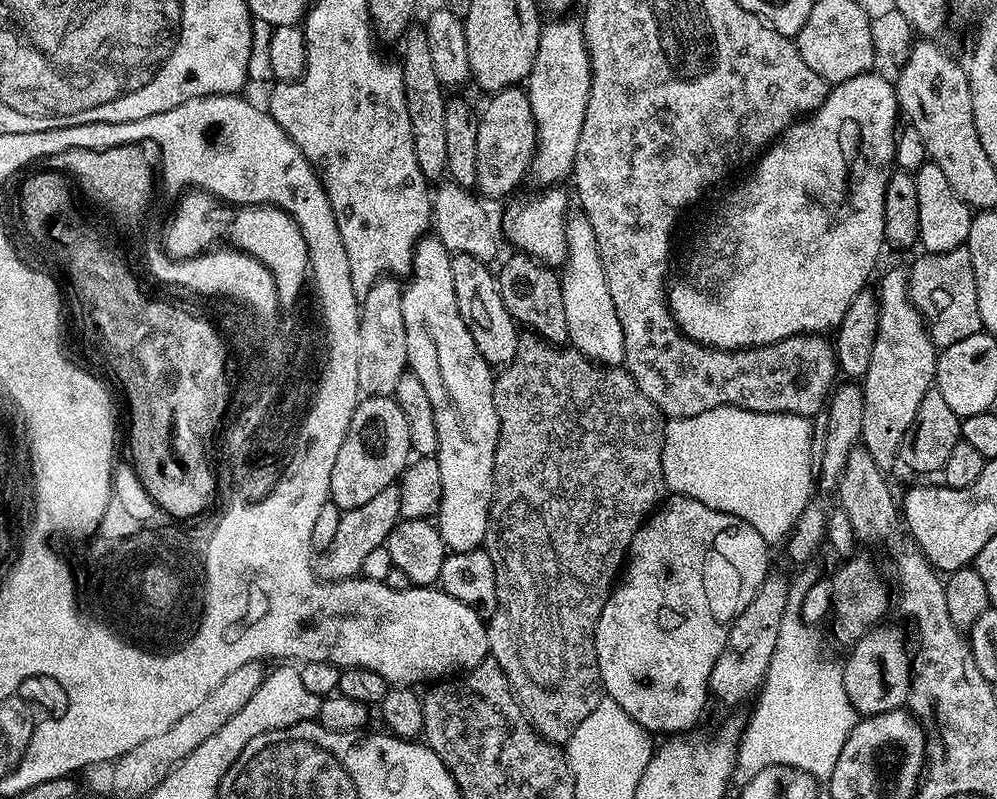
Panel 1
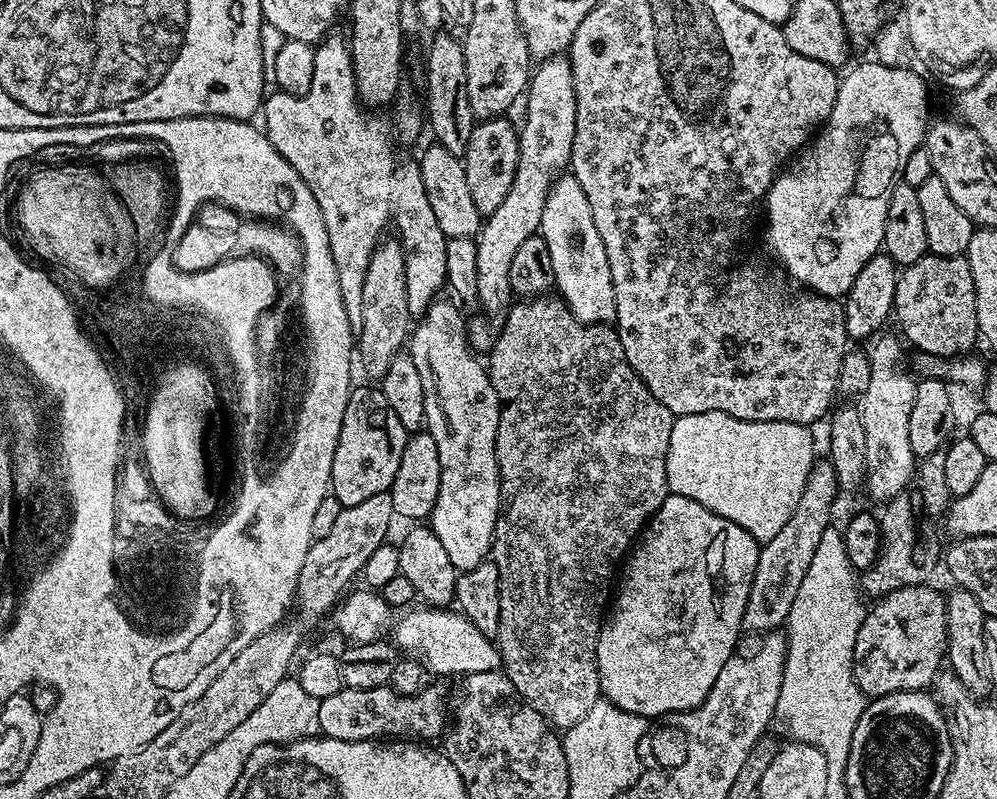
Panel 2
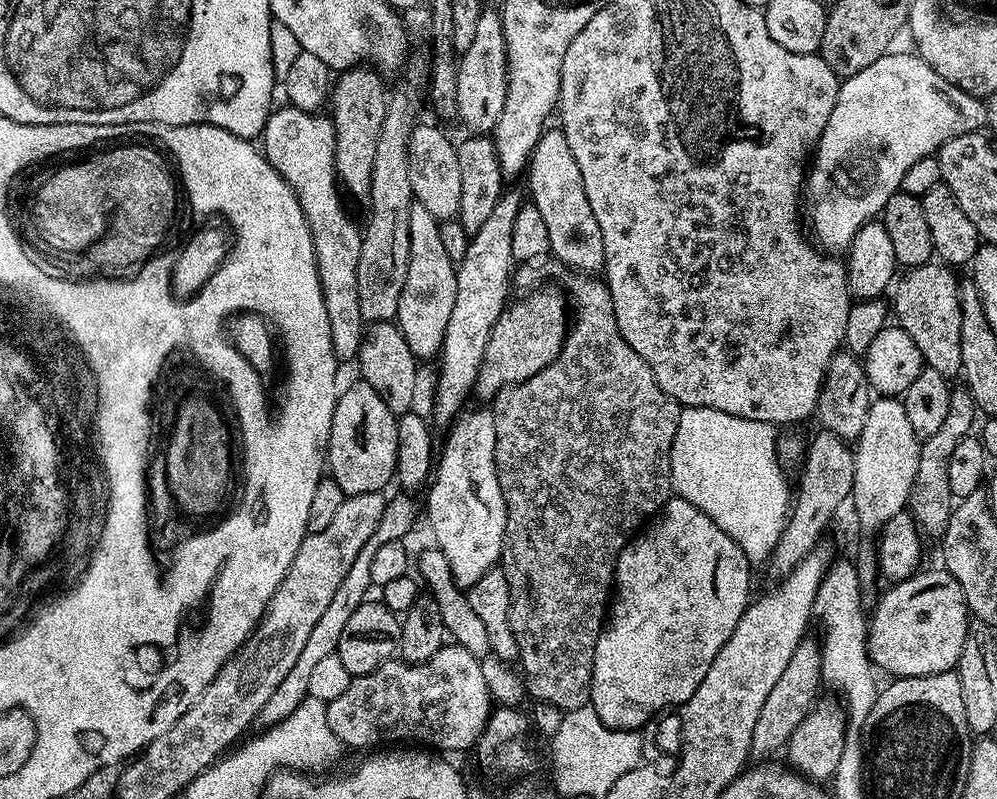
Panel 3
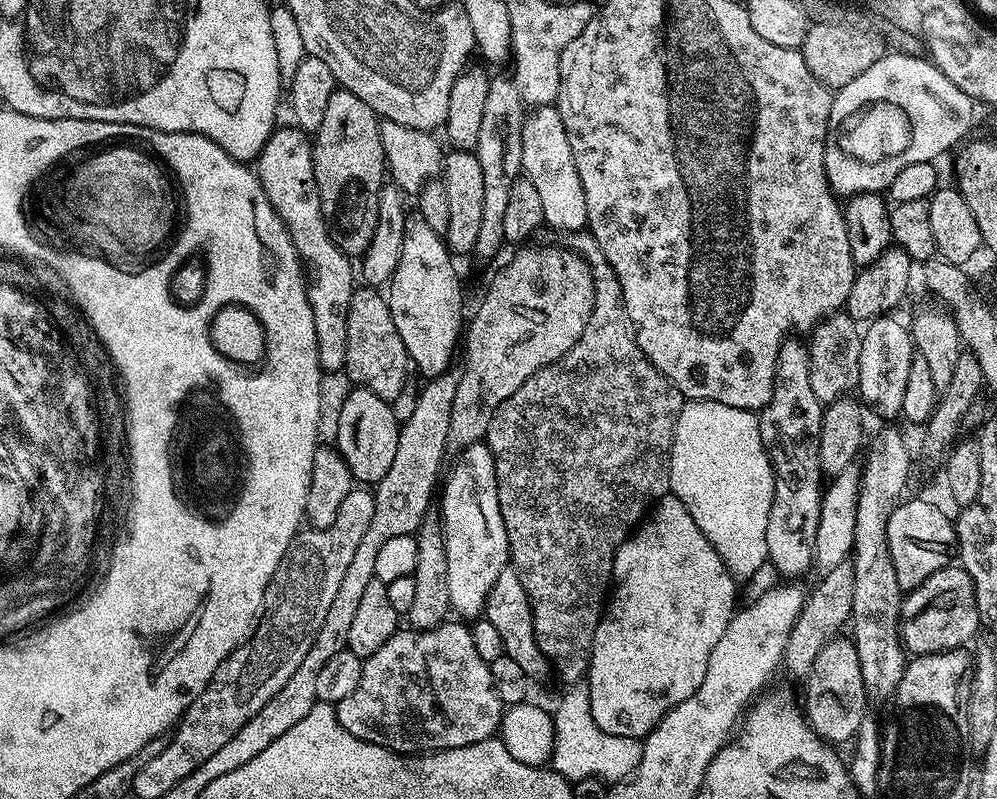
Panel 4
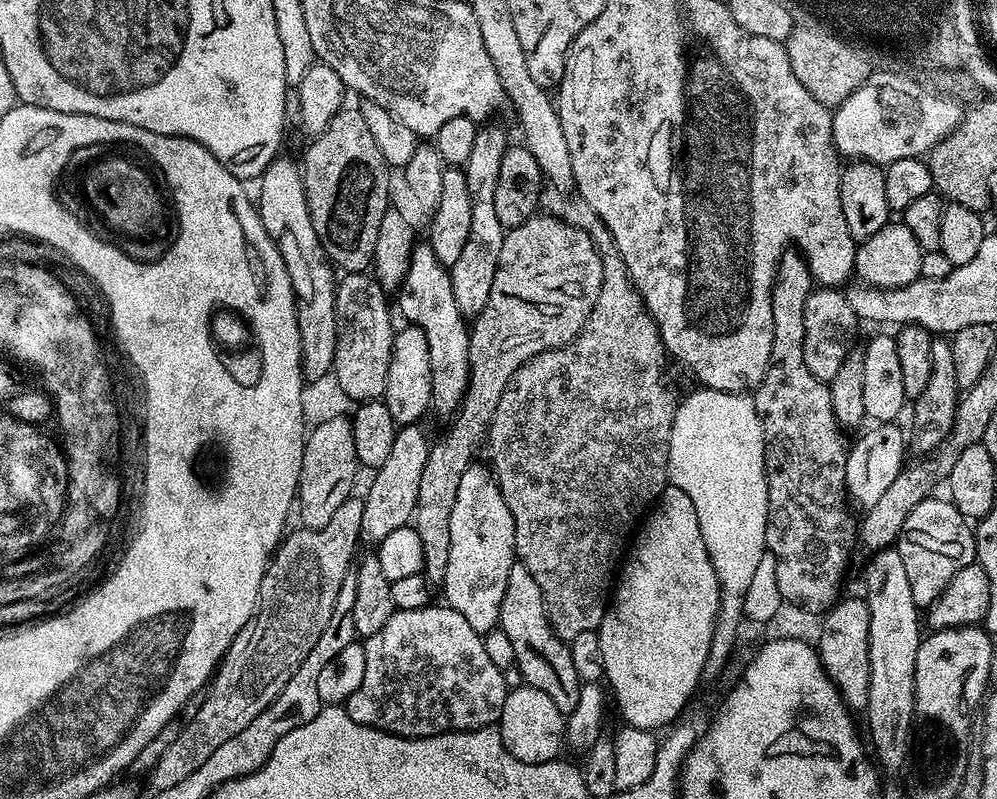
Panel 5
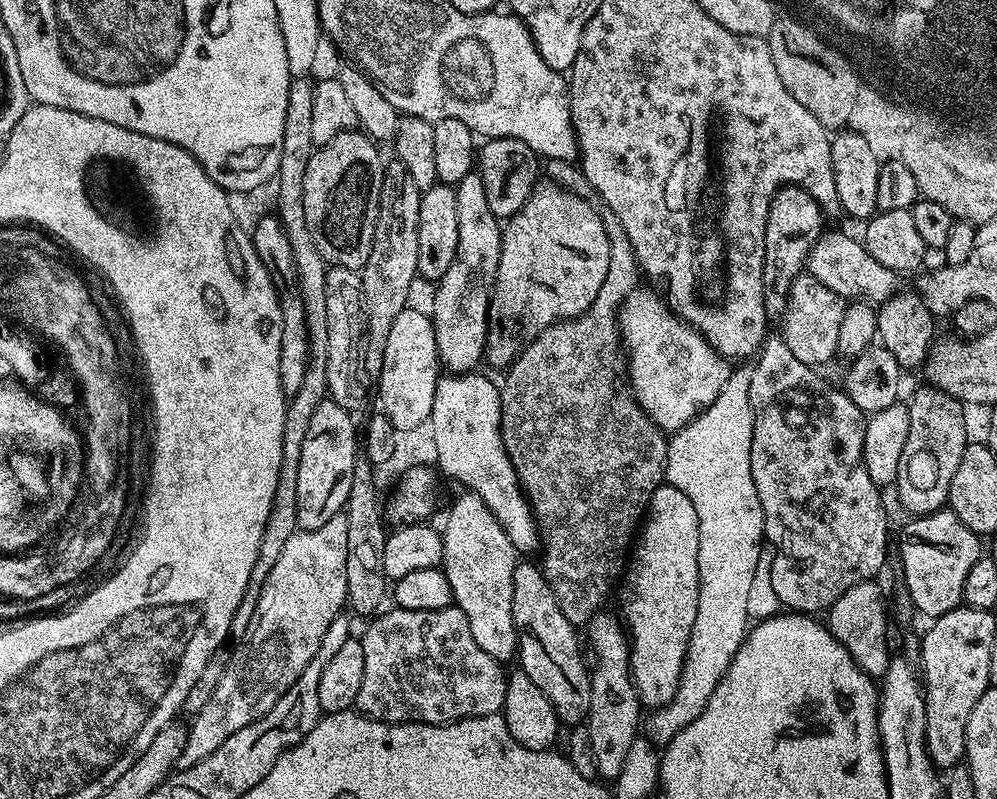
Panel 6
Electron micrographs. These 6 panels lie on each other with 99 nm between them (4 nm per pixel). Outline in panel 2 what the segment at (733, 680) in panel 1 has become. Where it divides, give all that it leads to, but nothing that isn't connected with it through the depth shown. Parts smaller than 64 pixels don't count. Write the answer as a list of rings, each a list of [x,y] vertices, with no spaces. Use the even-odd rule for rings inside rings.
[[[827,458],[817,459],[806,478],[802,498],[798,498],[798,506],[794,506],[794,514],[787,520],[786,526],[774,534],[774,538],[763,541],[758,554],[758,566],[754,570],[754,582],[750,586],[750,598],[746,598],[742,625],[745,633],[775,632],[787,621],[790,606],[794,606],[794,598],[798,598],[802,578],[806,578],[806,569],[814,559],[814,549],[823,532],[833,523],[832,503],[836,496],[838,489],[832,461]]]

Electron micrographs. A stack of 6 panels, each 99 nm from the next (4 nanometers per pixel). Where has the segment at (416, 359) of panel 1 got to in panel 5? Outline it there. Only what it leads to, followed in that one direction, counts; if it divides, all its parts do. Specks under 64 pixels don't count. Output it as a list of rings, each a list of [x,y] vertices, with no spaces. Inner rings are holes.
[[[473,462],[466,474],[462,474],[462,483],[458,486],[458,498],[454,498],[454,511],[450,514],[450,563],[446,566],[446,578],[442,591],[447,607],[458,610],[470,626],[481,634],[487,634],[500,623],[502,594],[506,594],[506,578],[510,566],[517,563],[516,543],[514,542],[514,518],[502,498],[500,488],[487,467]]]

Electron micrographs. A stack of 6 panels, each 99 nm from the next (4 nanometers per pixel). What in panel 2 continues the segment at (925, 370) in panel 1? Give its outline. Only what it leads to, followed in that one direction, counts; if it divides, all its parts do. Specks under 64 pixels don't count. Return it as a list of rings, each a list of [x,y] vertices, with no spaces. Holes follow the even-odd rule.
[[[883,336],[870,348],[870,386],[858,404],[862,426],[866,426],[866,492],[879,502],[891,500],[906,488],[918,467],[918,458],[910,450],[910,410],[917,377],[910,371],[906,356],[904,360],[901,337]]]

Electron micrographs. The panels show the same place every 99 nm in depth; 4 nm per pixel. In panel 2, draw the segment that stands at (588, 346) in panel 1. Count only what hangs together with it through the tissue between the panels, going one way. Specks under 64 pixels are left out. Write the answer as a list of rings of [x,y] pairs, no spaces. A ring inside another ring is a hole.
[[[561,174],[550,186],[550,194],[546,194],[546,206],[542,209],[538,235],[550,250],[555,291],[572,311],[574,318],[583,324],[608,324],[615,321],[614,282],[610,278],[606,246],[602,246],[598,226],[594,226],[590,202],[586,199],[582,186],[578,186],[576,176]]]

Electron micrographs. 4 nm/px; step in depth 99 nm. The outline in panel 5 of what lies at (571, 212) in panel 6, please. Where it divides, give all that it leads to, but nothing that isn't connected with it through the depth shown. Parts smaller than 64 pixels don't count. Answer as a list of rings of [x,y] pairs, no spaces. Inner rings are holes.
[[[543,214],[534,215],[522,222],[522,226],[505,231],[502,254],[498,257],[498,270],[494,273],[494,286],[490,286],[490,298],[486,298],[486,306],[470,324],[468,394],[455,417],[456,429],[446,433],[437,444],[435,441],[429,447],[426,467],[422,469],[422,479],[418,486],[416,512],[410,521],[418,538],[422,538],[422,574],[429,585],[443,585],[446,578],[446,566],[450,563],[450,514],[454,511],[454,498],[458,498],[462,474],[466,474],[466,470],[474,462],[472,454],[476,443],[479,440],[481,443],[482,437],[487,435],[492,415],[498,406],[498,398],[502,398],[504,388],[511,382],[512,375],[527,360],[533,360],[538,354],[551,348],[561,348],[562,345],[569,344],[584,329],[584,323],[590,318],[601,290],[602,258],[587,231],[583,232],[556,216]]]

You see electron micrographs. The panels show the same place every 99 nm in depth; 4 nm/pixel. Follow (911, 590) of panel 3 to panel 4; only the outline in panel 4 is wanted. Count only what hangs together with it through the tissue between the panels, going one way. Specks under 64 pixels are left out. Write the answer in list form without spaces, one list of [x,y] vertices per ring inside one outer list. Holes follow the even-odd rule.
[[[949,566],[930,574],[926,582],[907,593],[900,602],[900,642],[912,656],[964,648],[981,626],[974,582],[970,582],[970,574],[959,566]]]

